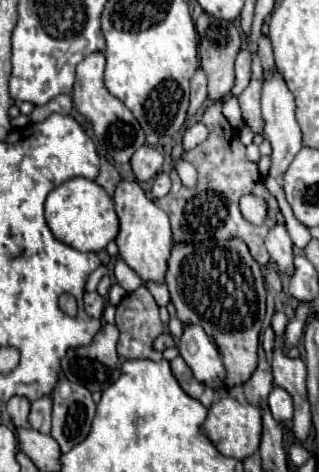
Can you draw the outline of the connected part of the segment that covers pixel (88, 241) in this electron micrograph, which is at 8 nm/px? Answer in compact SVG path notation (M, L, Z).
M74 177L50 191L46 199L46 221L54 237L76 251L100 251L118 235L118 215L106 191L90 179Z

